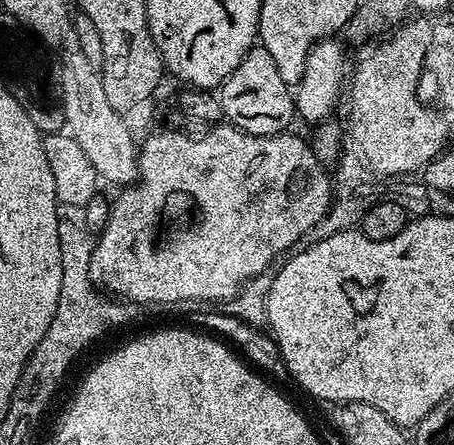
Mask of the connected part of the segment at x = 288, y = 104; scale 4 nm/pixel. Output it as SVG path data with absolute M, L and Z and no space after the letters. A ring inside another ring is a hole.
M261 45L251 47L244 61L232 69L229 77L222 82L220 98L223 116L233 126L253 135L281 135L289 128L286 126L296 119L295 96L291 84L280 77L276 61L272 61L268 49Z

